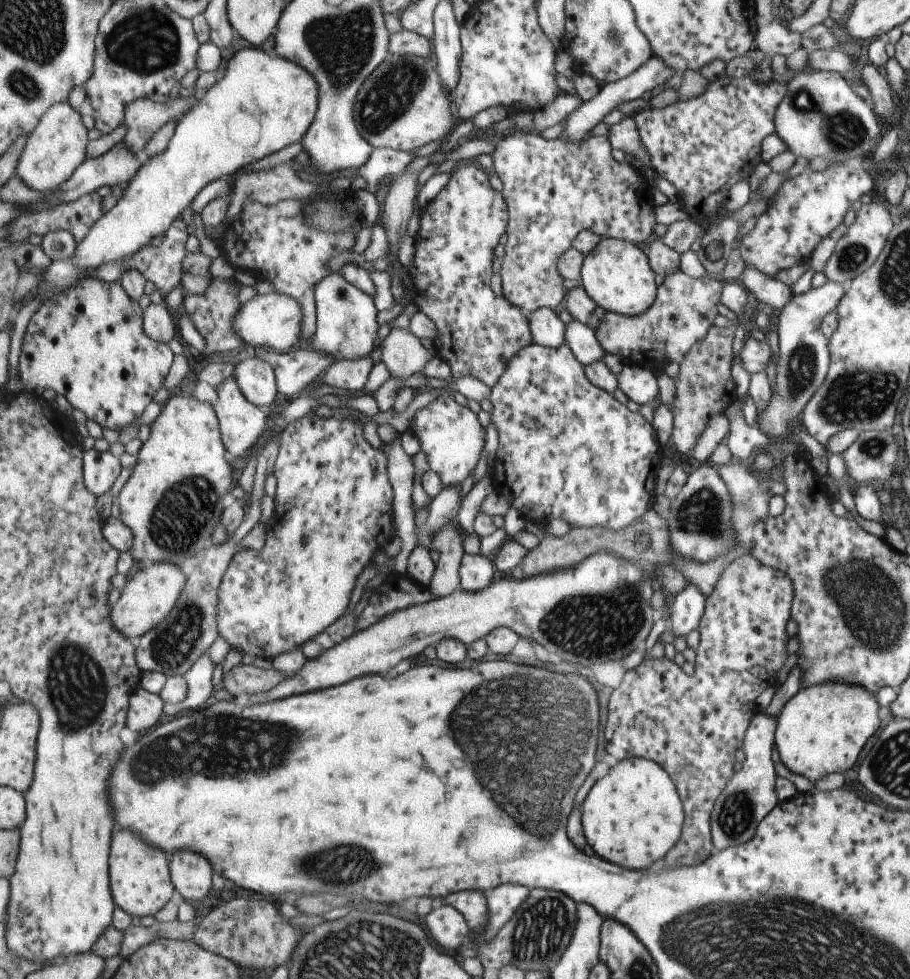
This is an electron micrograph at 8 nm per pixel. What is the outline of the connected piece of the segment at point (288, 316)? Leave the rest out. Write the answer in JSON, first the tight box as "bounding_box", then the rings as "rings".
{"bounding_box":[234,290,304,353],"rings":[[[274,290],[247,301],[234,321],[234,328],[243,337],[244,342],[253,347],[266,347],[280,353],[289,353],[289,350],[304,338],[303,321],[302,304],[294,296]]]}

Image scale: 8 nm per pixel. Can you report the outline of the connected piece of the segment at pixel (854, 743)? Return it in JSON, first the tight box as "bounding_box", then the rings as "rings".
{"bounding_box":[774,683,883,783],"rings":[[[817,683],[801,687],[781,707],[777,714],[774,747],[780,762],[796,775],[804,776],[812,783],[832,772],[845,772],[855,766],[857,754],[869,736],[875,734],[883,712],[875,701],[875,694],[857,683]]]}

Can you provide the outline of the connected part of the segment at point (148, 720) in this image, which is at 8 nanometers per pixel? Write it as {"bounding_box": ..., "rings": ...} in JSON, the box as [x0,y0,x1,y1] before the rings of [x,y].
{"bounding_box":[128,688,165,734],"rings":[[[140,688],[134,692],[130,700],[128,728],[139,734],[149,732],[161,722],[165,714],[163,708],[165,708],[165,701],[159,694],[153,694]]]}

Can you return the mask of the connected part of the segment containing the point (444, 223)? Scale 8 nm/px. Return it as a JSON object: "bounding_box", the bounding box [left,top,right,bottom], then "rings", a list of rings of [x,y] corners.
{"bounding_box":[408,164,534,388],"rings":[[[475,164],[460,165],[457,170],[452,174],[448,183],[440,190],[437,196],[429,201],[426,206],[419,211],[420,213],[420,229],[415,236],[415,258],[409,273],[411,276],[411,286],[408,288],[408,294],[419,308],[419,310],[427,313],[431,320],[435,321],[439,329],[439,336],[434,340],[436,347],[436,354],[443,361],[446,361],[451,366],[451,374],[457,380],[466,377],[474,376],[480,378],[488,384],[491,388],[497,386],[500,376],[506,368],[510,366],[510,360],[518,356],[518,352],[523,348],[530,346],[534,342],[533,330],[530,327],[528,314],[524,313],[518,306],[515,306],[511,301],[508,301],[505,296],[497,298],[493,288],[491,288],[491,276],[493,276],[493,266],[496,264],[497,258],[495,248],[501,240],[501,236],[507,232],[510,208],[507,204],[506,197],[502,191],[497,191],[491,184],[489,184],[489,173],[481,166]]]}

